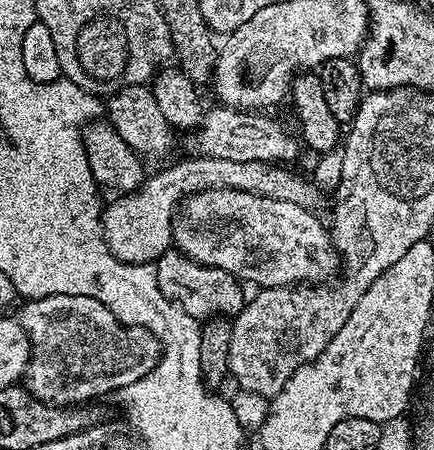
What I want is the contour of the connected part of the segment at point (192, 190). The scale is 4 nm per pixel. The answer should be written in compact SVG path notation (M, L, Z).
M195 155L191 159L183 159L180 163L175 163L172 167L167 167L164 171L159 171L155 176L144 178L143 186L136 191L129 191L120 194L118 197L106 204L103 208L103 239L107 243L107 252L115 259L120 259L126 263L150 263L154 264L156 259L160 259L164 253L172 250L173 239L170 234L159 235L163 227L159 222L167 219L171 215L171 210L180 206L181 200L189 195L196 195L198 191L208 191L224 187L225 189L237 189L238 191L252 191L261 197L273 197L277 201L290 201L293 205L314 208L315 202L321 199L321 194L314 187L310 178L302 179L299 175L294 175L291 171L286 171L286 166L277 163L266 163L265 161L225 161L224 159L214 159L208 155Z

